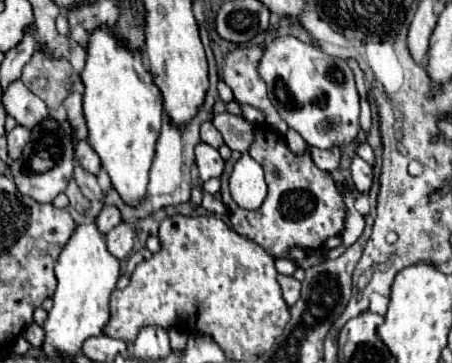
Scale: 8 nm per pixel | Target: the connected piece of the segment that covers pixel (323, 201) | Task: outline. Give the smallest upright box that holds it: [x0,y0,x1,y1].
[220,122,346,258]

